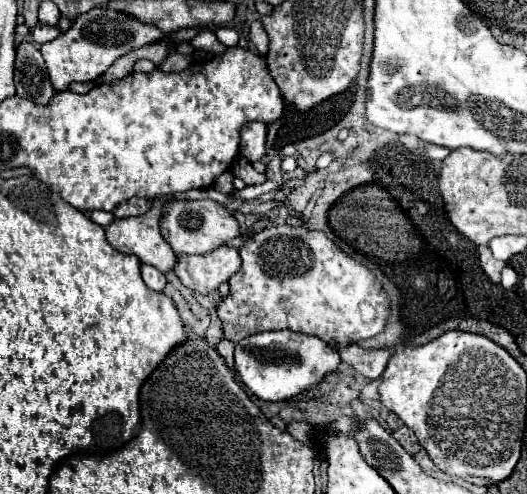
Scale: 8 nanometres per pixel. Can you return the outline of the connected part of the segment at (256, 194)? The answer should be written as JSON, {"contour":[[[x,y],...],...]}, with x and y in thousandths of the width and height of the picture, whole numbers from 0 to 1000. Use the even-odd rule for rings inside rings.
{"contour":[[[505,364],[505,368],[493,372],[493,377],[463,377],[459,385],[444,385],[436,397],[440,397],[440,401],[452,401],[452,405],[482,405],[482,401],[493,401],[497,393],[520,385],[524,377],[528,377],[524,368]]]}

